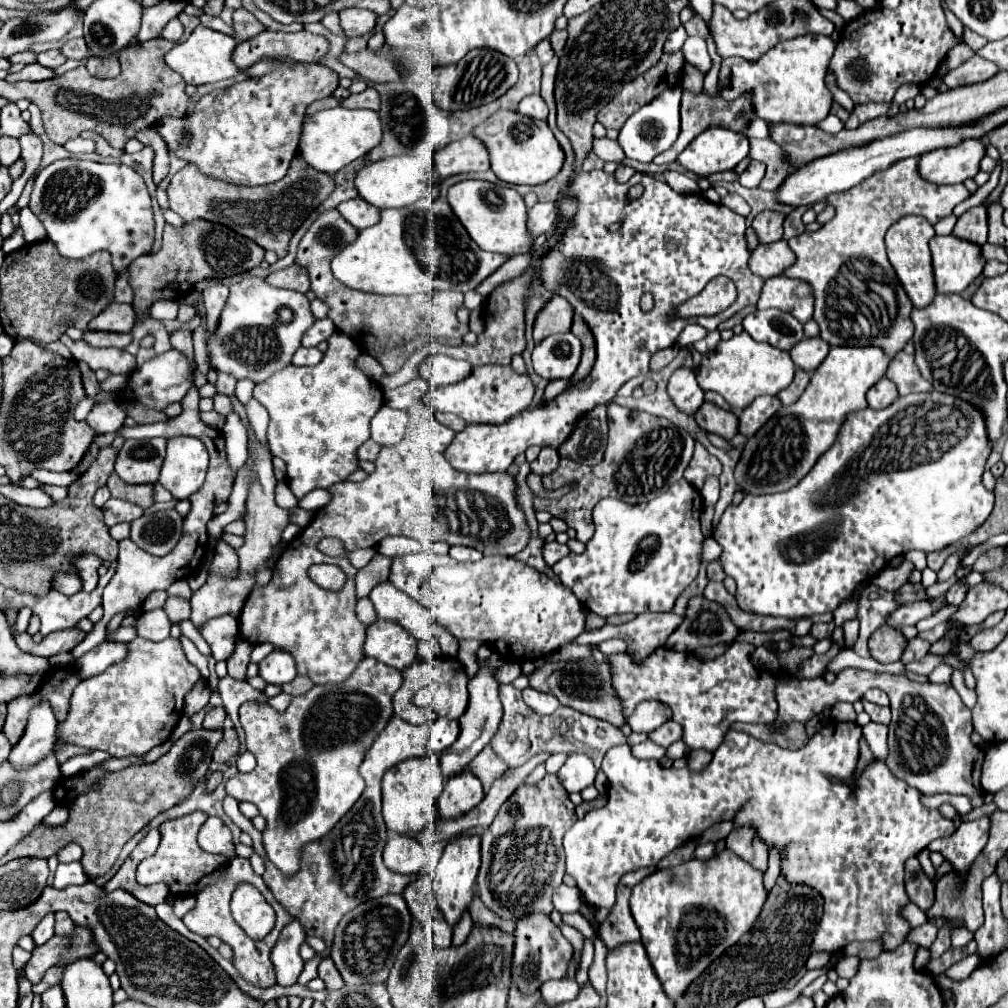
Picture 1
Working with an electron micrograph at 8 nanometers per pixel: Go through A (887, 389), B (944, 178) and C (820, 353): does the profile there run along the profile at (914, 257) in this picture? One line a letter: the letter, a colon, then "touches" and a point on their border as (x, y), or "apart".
A: apart
B: apart
C: apart

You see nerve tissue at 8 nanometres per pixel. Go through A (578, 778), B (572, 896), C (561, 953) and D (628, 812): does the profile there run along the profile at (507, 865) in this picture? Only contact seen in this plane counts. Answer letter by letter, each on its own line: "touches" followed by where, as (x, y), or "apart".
A: touches (561, 784)
B: touches (552, 893)
C: touches (536, 911)
D: touches (563, 846)

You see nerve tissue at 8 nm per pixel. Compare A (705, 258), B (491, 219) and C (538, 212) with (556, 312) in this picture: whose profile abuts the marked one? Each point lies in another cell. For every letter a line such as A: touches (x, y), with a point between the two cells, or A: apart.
A: touches (567, 301)
B: apart
C: apart

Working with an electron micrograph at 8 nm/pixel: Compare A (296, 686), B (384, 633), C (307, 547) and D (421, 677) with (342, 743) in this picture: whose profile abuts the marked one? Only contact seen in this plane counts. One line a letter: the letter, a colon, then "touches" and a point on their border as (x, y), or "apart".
A: touches (304, 693)
B: touches (382, 662)
C: touches (344, 679)
D: touches (396, 691)

